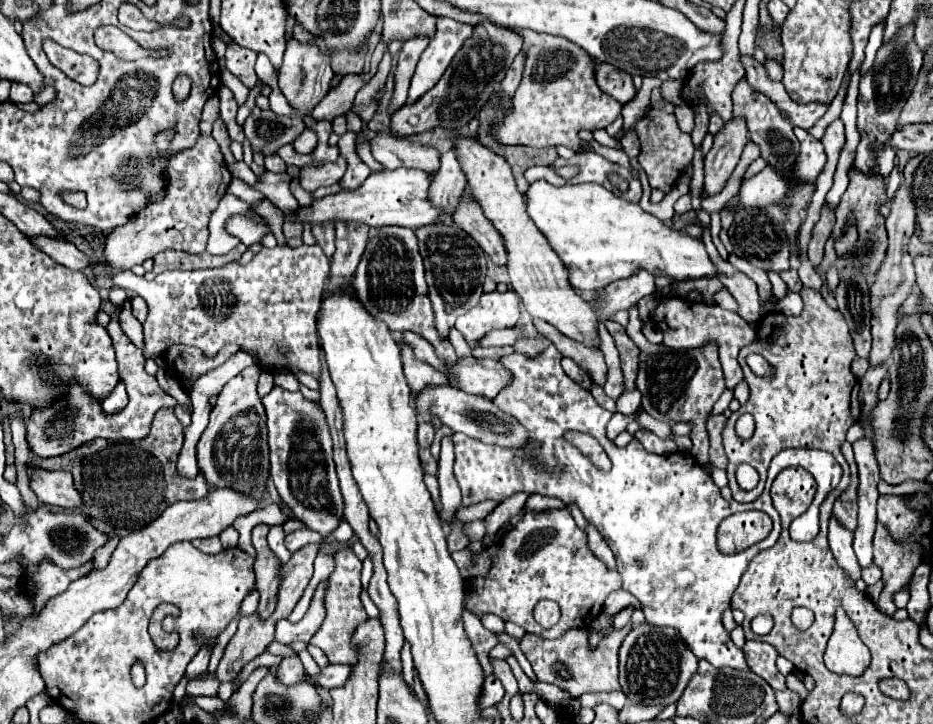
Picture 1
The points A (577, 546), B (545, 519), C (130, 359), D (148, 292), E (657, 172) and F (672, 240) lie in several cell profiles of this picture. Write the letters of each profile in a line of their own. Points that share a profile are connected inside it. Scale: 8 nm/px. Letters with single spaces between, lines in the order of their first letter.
A B
C
D
E
F

